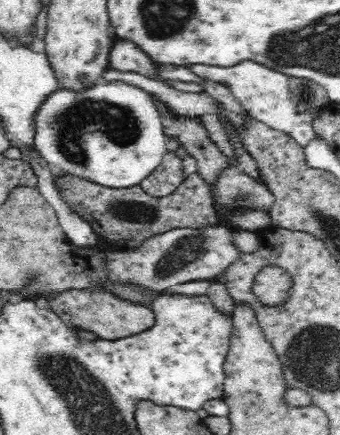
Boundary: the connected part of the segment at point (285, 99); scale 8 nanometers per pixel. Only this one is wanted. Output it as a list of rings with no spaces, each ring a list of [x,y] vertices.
[[[254,61],[237,62],[231,67],[208,66],[207,64],[190,64],[186,67],[201,79],[226,84],[251,116],[274,130],[289,134],[302,148],[306,148],[317,136],[313,129],[313,120],[317,119],[321,107],[312,106],[308,111],[298,113],[297,104],[291,97],[288,75]]]

